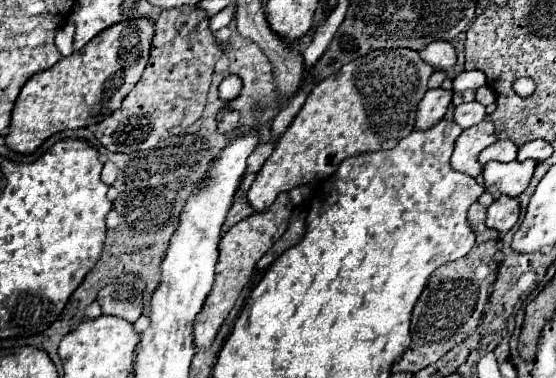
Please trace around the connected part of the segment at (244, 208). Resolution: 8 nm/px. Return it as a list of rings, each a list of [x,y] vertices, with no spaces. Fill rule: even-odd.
[[[246,174],[242,184],[238,186],[234,202],[232,202],[232,208],[228,210],[228,218],[224,220],[224,226],[222,226],[222,236],[228,232],[228,228],[232,228],[240,220],[244,220],[244,218],[254,214],[254,210],[250,208],[250,202],[248,202],[248,188],[250,188],[252,182],[254,182],[254,174]]]

